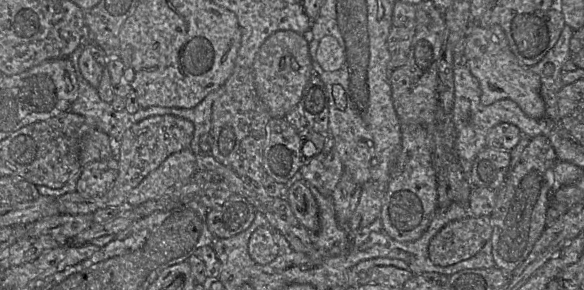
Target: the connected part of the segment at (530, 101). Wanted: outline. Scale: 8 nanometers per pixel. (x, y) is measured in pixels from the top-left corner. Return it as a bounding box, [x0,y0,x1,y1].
[465,24,546,118]

